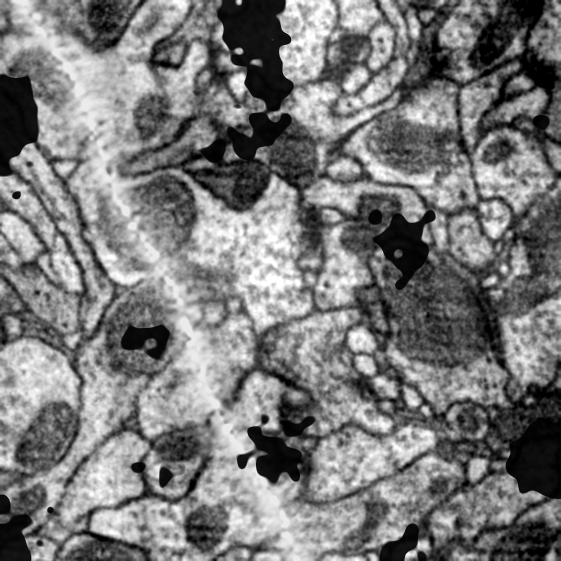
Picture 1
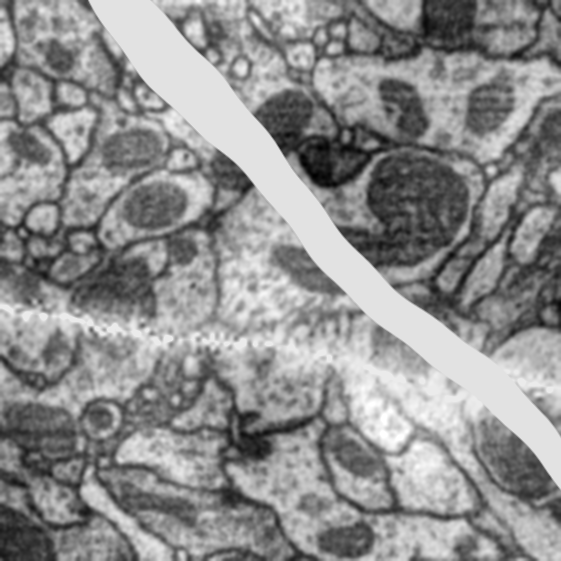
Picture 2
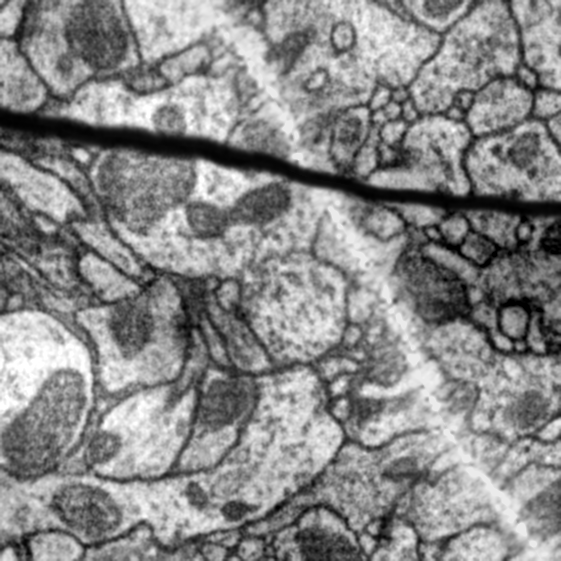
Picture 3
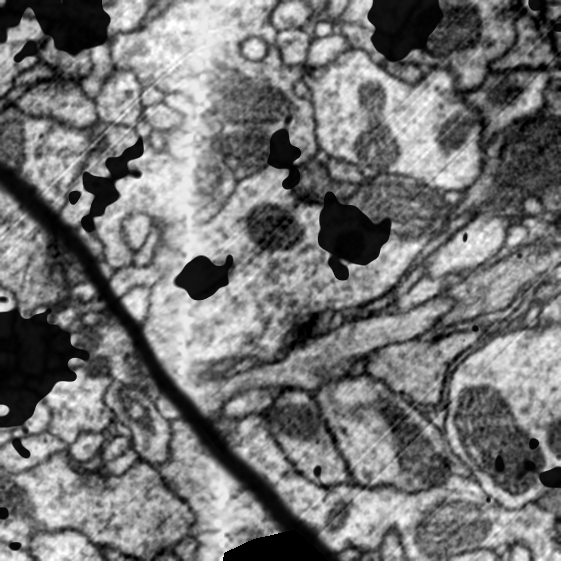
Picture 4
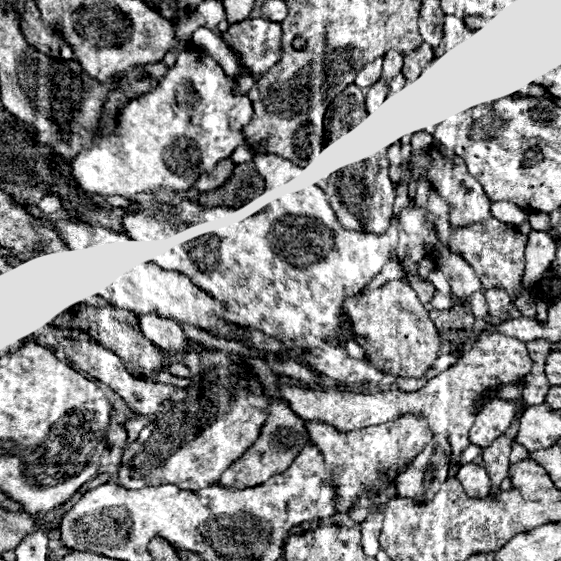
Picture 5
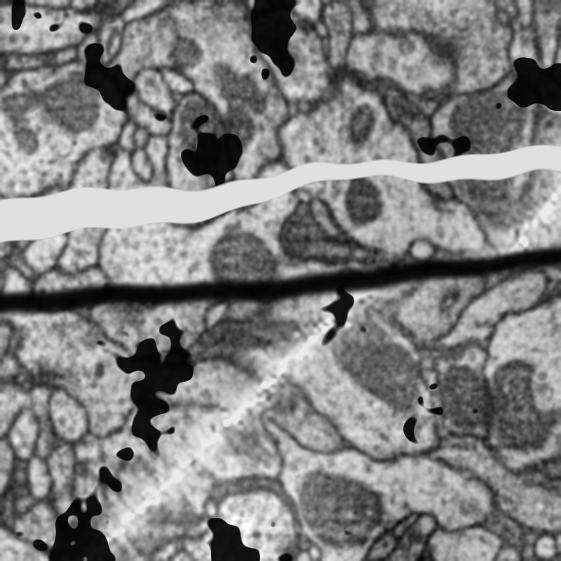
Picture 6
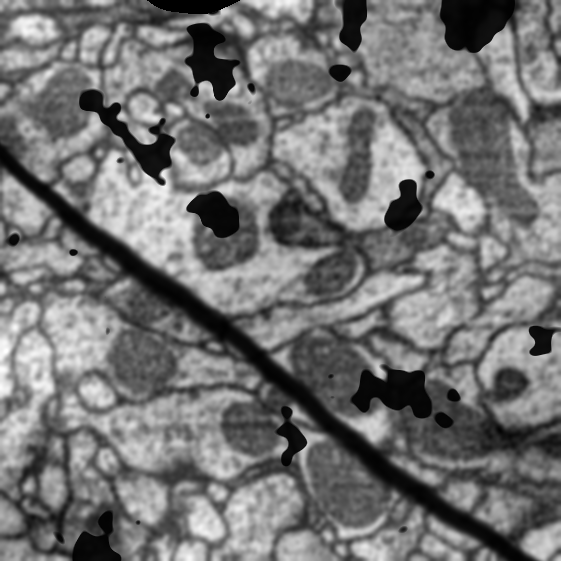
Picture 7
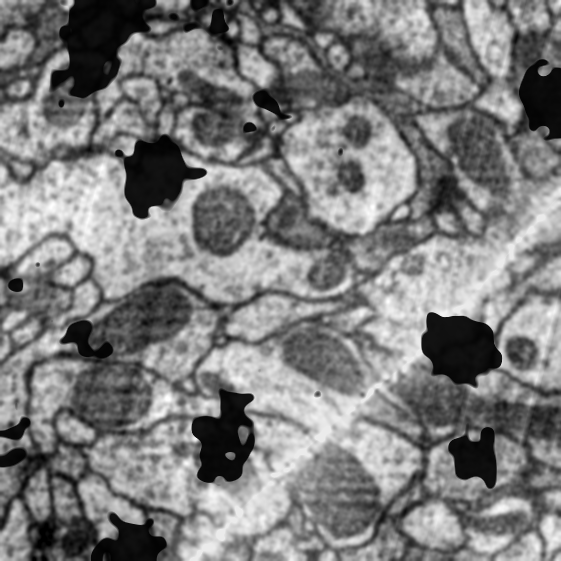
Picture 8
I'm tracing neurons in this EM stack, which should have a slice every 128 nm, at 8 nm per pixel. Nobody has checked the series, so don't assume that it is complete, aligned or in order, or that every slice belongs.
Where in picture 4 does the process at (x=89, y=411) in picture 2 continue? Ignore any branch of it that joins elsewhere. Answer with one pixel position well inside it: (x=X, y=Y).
(x=151, y=433)

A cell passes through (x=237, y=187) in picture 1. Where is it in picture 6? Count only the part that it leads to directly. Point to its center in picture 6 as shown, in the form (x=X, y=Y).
(x=302, y=237)

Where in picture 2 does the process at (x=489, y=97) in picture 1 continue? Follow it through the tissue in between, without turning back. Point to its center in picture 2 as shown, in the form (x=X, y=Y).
(x=72, y=99)

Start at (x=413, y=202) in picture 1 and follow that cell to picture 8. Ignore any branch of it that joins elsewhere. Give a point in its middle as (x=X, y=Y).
(x=55, y=250)

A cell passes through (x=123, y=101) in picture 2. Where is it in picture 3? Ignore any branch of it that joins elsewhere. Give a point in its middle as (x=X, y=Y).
(x=392, y=134)

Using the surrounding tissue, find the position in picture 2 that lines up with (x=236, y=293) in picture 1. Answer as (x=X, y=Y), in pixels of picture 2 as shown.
(x=303, y=295)

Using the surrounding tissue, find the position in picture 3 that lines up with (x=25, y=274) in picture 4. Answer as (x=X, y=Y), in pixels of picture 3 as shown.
(x=560, y=266)

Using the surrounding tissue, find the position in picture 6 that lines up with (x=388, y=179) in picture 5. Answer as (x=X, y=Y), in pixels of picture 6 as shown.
(x=172, y=168)

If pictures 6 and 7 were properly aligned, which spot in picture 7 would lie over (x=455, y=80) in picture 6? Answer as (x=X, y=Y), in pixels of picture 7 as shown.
(x=458, y=69)

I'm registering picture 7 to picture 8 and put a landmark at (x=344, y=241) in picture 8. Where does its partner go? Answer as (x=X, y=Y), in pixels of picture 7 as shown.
(x=341, y=248)

